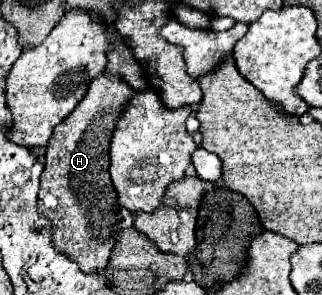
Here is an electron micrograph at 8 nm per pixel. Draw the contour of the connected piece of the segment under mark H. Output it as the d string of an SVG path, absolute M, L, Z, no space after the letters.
M102 74L94 78L82 102L60 126L56 126L48 142L38 198L42 202L50 192L58 198L58 208L50 212L40 204L40 212L50 220L54 248L74 260L84 274L98 274L108 266L110 252L122 228L118 194L108 172L108 148L116 120L132 94L136 94L136 90L116 76Z

